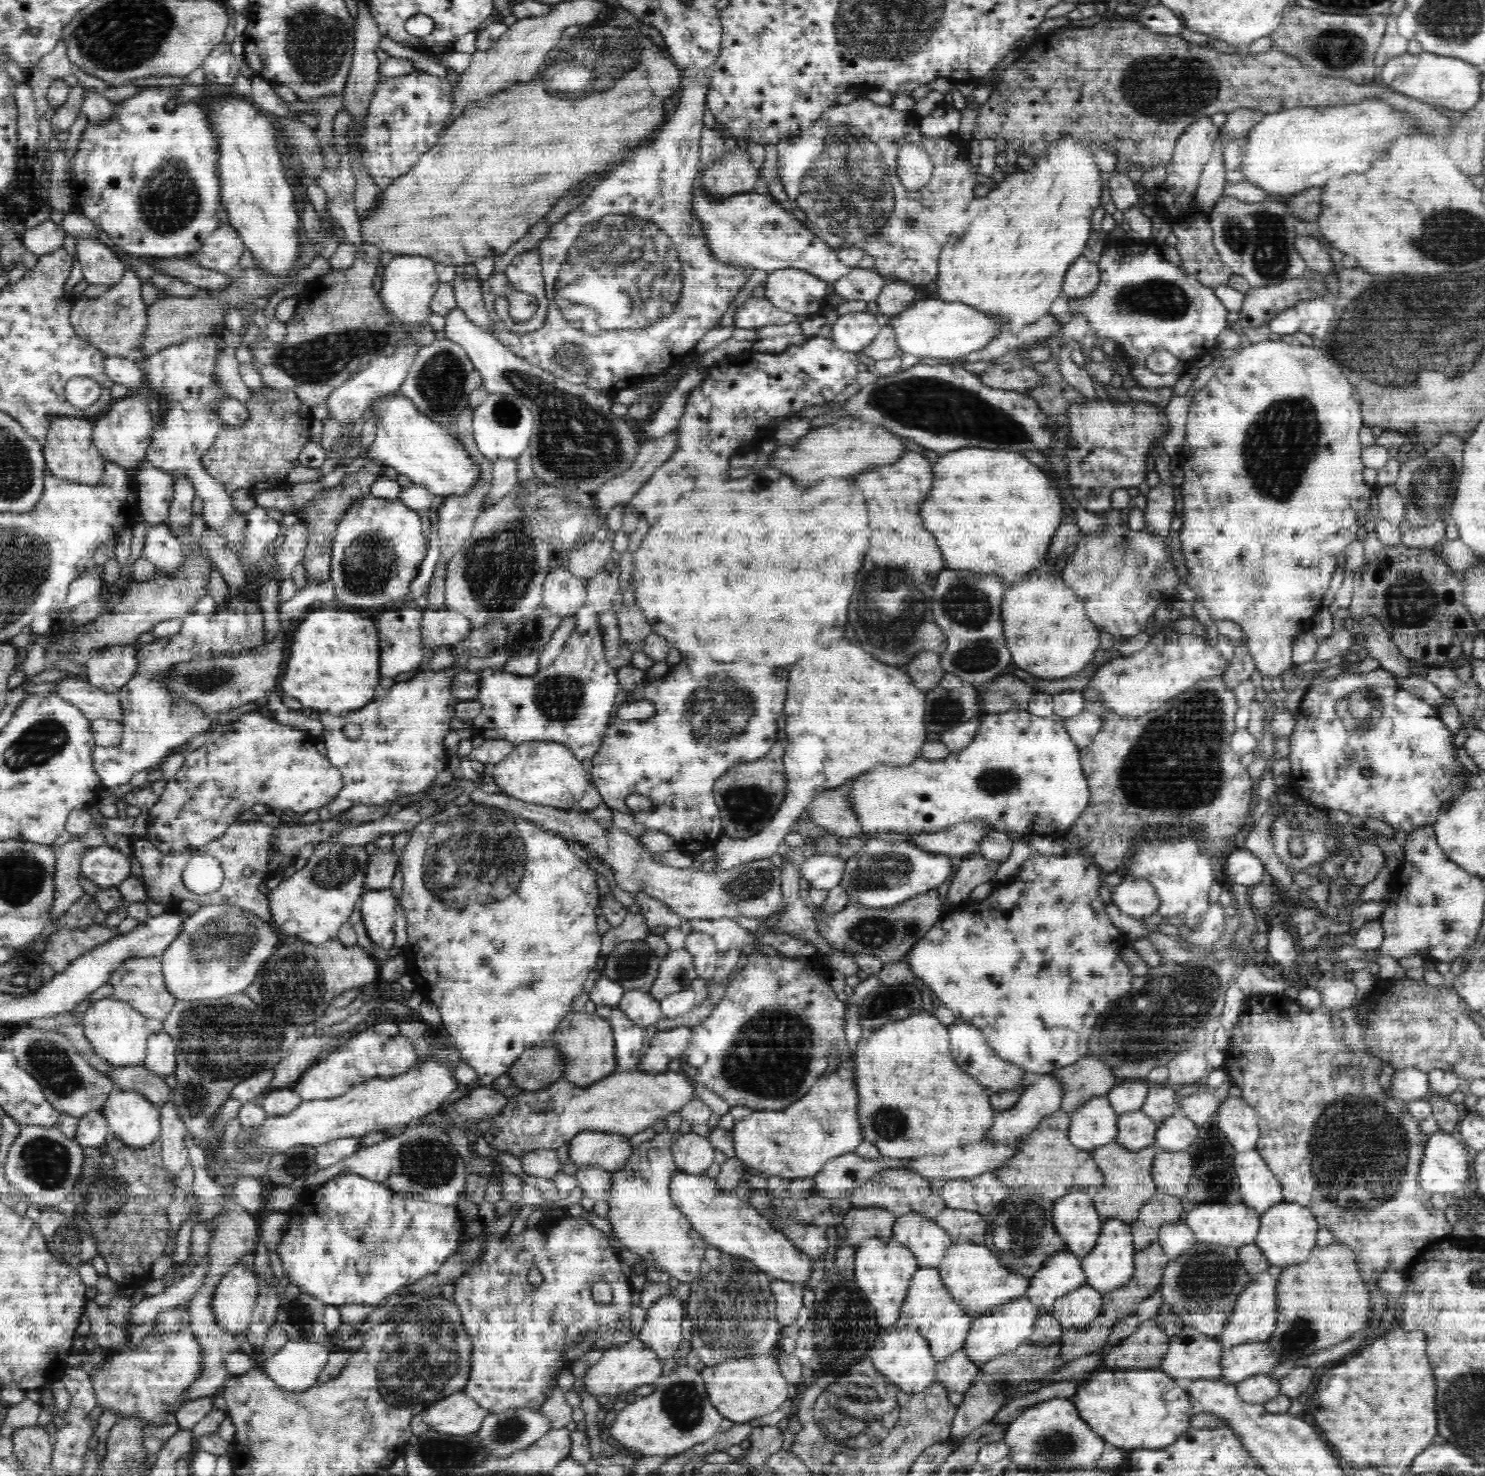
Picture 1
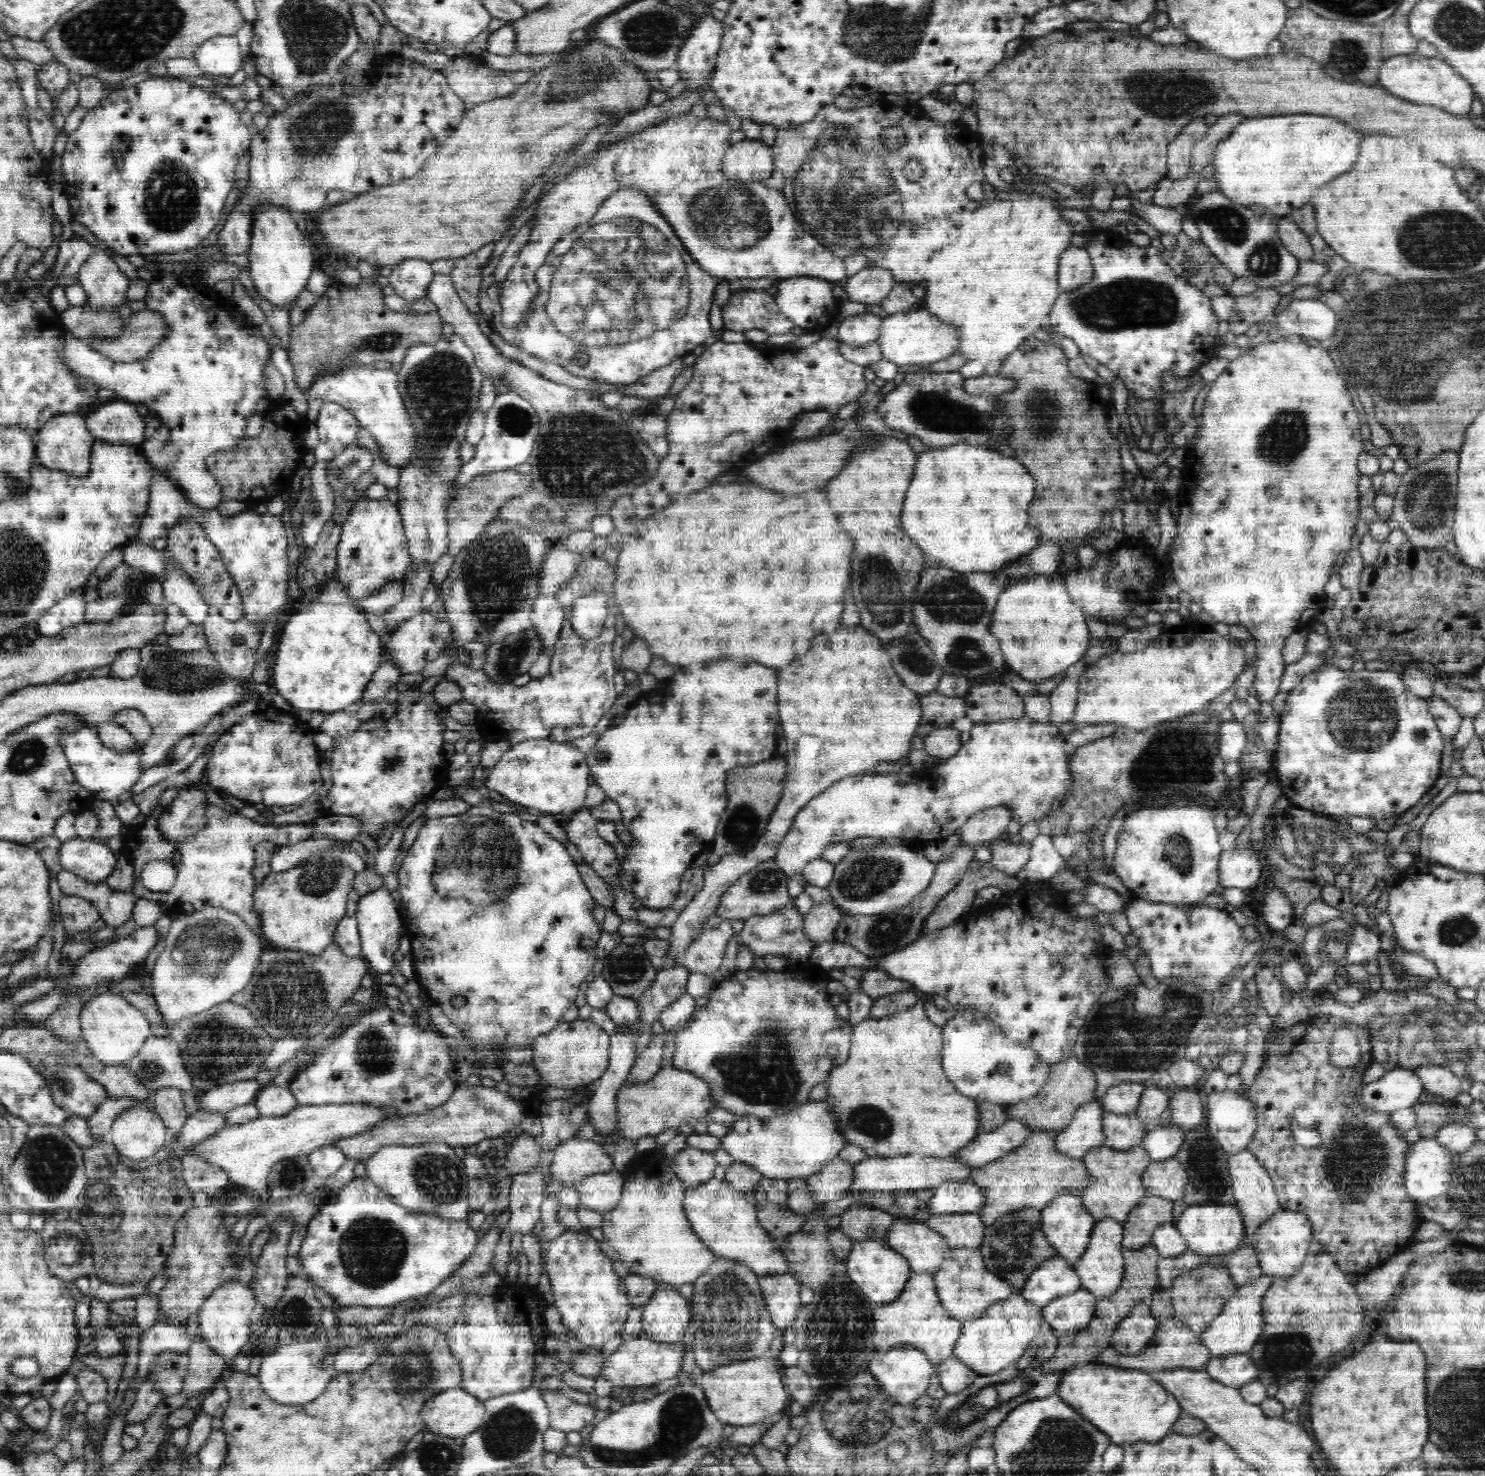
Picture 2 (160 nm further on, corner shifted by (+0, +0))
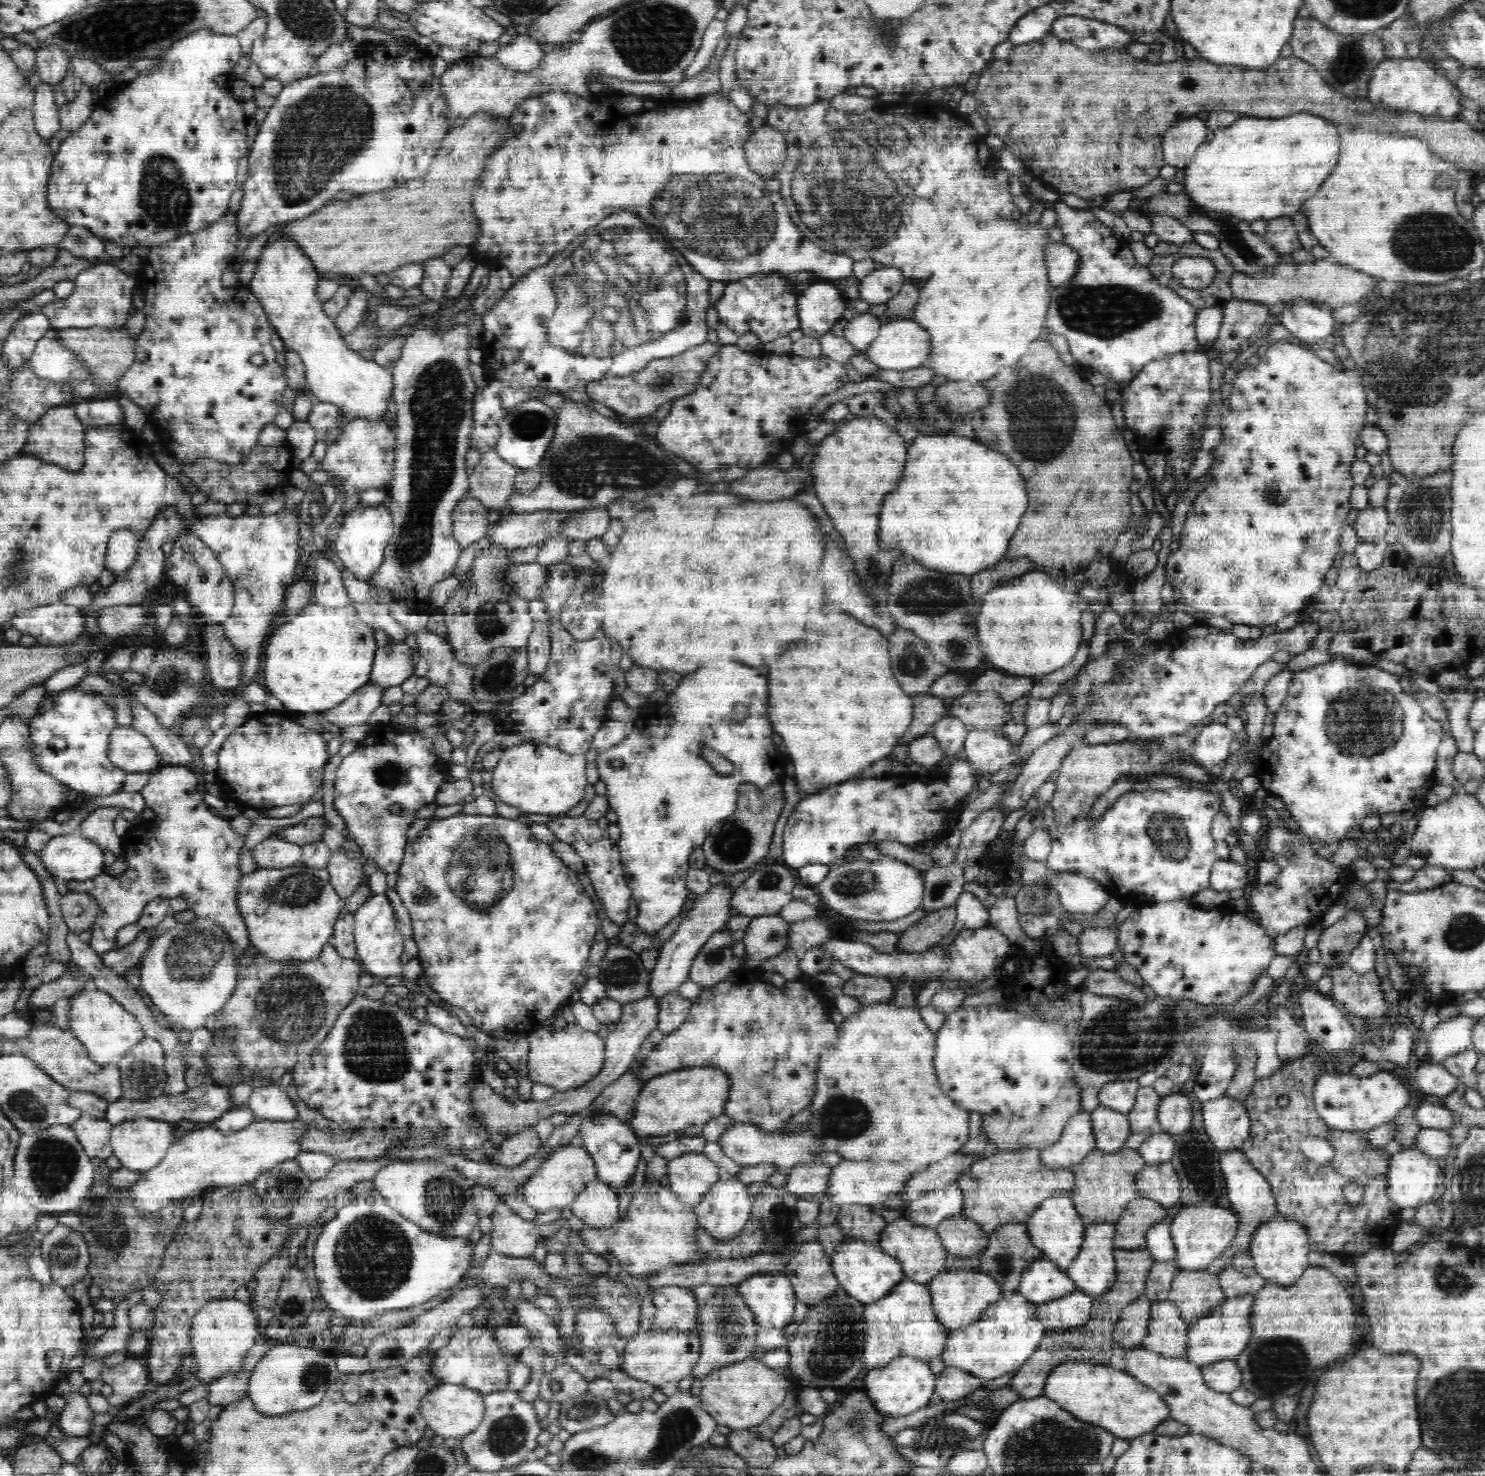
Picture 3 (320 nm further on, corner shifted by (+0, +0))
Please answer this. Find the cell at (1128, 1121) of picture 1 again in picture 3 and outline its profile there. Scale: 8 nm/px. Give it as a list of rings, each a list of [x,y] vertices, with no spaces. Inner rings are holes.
[[[1101,1106],[1091,1114],[1096,1149],[1104,1153],[1122,1150],[1127,1138],[1132,1134],[1128,1116]]]

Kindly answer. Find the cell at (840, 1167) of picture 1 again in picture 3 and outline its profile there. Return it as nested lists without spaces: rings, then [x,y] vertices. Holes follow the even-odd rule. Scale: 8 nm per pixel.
[[[800,1163],[786,1172],[786,1190],[800,1197],[822,1199],[829,1183],[831,1167],[820,1163]]]

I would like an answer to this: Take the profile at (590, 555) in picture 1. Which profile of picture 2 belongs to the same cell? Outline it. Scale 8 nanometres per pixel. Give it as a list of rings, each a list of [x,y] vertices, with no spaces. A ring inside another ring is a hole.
[[[565,545],[552,546],[540,569],[538,580],[540,595],[557,593],[560,586],[576,572],[578,565],[588,552],[576,554],[570,552]]]

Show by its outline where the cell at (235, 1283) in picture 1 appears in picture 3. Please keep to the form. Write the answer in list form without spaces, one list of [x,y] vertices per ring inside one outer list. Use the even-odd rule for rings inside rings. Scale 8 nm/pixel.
[[[232,1297],[230,1300],[210,1300],[200,1308],[189,1332],[192,1364],[198,1380],[211,1383],[223,1377],[226,1372],[240,1368],[248,1350],[262,1337],[258,1318],[254,1316],[255,1310],[248,1303],[242,1304]]]

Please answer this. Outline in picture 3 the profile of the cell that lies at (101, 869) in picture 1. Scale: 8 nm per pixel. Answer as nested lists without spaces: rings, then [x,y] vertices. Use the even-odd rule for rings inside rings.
[[[79,832],[57,834],[39,853],[50,875],[65,882],[86,881],[105,872],[105,851]]]

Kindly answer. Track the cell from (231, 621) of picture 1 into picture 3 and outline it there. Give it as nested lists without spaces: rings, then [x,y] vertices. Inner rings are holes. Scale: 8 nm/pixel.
[[[78,685],[59,691],[50,710],[34,715],[27,722],[39,767],[79,794],[97,797],[119,791],[127,773],[116,768],[108,756],[112,731],[119,725],[115,720],[115,704],[112,702],[102,694],[88,694]],[[56,736],[66,738],[68,742],[64,754],[52,752],[52,740]]]

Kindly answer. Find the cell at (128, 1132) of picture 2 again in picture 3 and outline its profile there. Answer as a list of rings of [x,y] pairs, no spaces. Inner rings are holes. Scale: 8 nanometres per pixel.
[[[141,1117],[139,1120],[125,1121],[111,1129],[110,1143],[113,1156],[116,1156],[124,1168],[145,1172],[154,1168],[165,1158],[166,1152],[176,1140],[173,1136],[173,1125],[160,1120]]]

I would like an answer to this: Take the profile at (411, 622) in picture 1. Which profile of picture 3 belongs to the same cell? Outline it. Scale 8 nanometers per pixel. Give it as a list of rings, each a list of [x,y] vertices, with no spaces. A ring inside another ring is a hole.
[[[366,684],[338,707],[322,711],[321,714],[328,722],[342,729],[359,726],[368,722],[372,712],[382,704],[384,689],[377,684]]]

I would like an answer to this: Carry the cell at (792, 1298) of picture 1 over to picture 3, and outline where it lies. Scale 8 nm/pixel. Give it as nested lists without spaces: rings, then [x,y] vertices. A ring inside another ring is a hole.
[[[782,1272],[756,1273],[736,1285],[760,1328],[782,1329],[792,1322],[797,1298],[792,1283]]]

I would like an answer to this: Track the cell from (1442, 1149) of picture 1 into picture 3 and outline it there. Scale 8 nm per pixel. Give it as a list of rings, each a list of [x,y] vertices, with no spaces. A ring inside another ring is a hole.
[[[1403,1148],[1391,1156],[1391,1164],[1387,1172],[1387,1196],[1400,1208],[1414,1208],[1422,1203],[1435,1200],[1438,1184],[1443,1176],[1443,1162],[1434,1156],[1420,1153],[1420,1150]]]

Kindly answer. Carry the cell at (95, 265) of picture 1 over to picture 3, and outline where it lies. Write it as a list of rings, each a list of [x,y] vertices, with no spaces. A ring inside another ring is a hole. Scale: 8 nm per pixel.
[[[96,264],[83,269],[73,280],[74,290],[70,296],[51,302],[36,311],[48,317],[53,328],[120,328],[130,317],[128,311],[132,305],[132,293],[135,291],[136,277],[124,272],[112,264]]]

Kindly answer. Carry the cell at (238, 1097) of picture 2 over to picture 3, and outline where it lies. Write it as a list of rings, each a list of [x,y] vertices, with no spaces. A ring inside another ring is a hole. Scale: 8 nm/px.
[[[203,1083],[200,1087],[189,1088],[188,1091],[182,1092],[182,1094],[164,1094],[159,1096],[159,1098],[148,1101],[118,1099],[114,1103],[109,1104],[105,1120],[112,1126],[125,1121],[139,1120],[141,1117],[165,1121],[170,1124],[178,1124],[182,1120],[189,1120],[194,1123],[211,1123],[229,1110],[232,1110],[232,1096],[230,1096],[228,1087]]]

